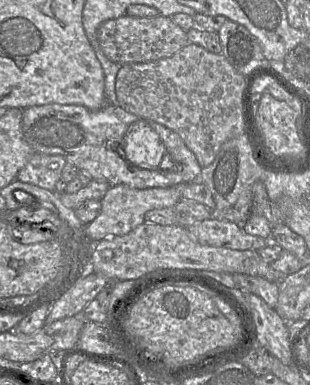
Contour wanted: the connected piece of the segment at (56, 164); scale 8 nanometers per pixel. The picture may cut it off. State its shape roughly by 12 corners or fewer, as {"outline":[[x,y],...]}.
{"outline":[[34,153],[16,179],[52,191],[66,163]]}

